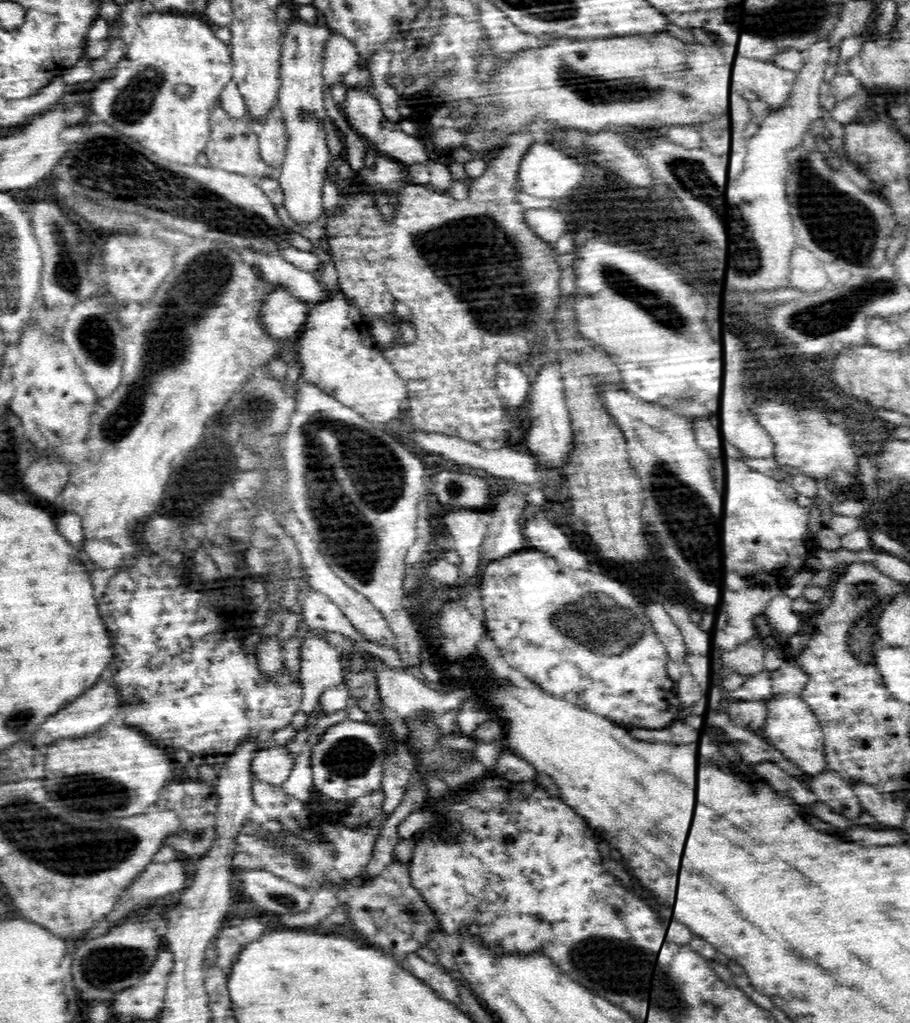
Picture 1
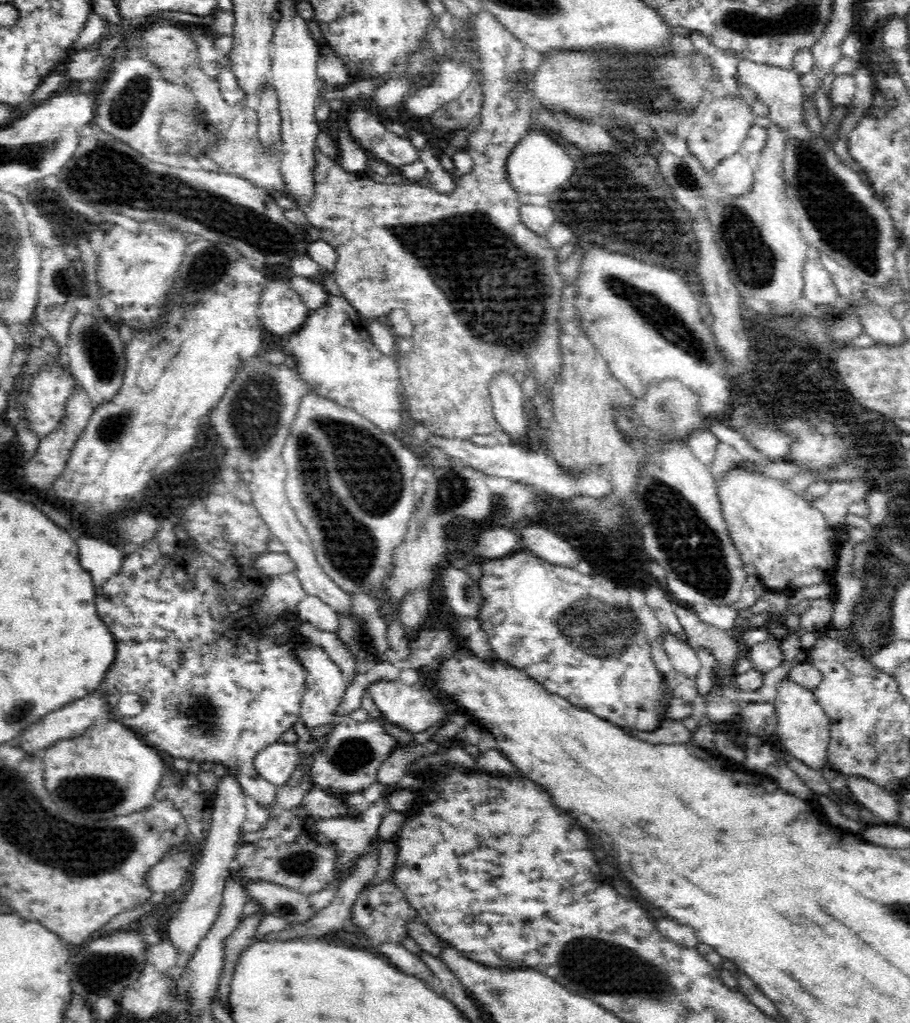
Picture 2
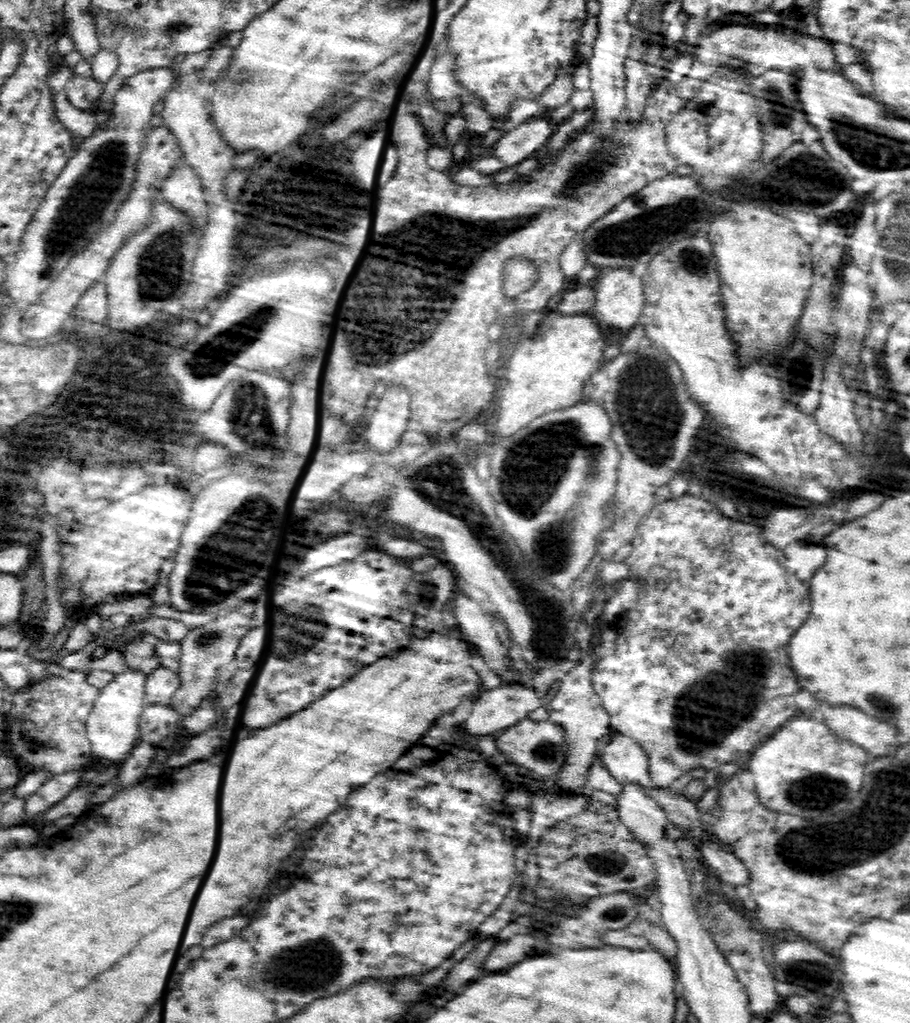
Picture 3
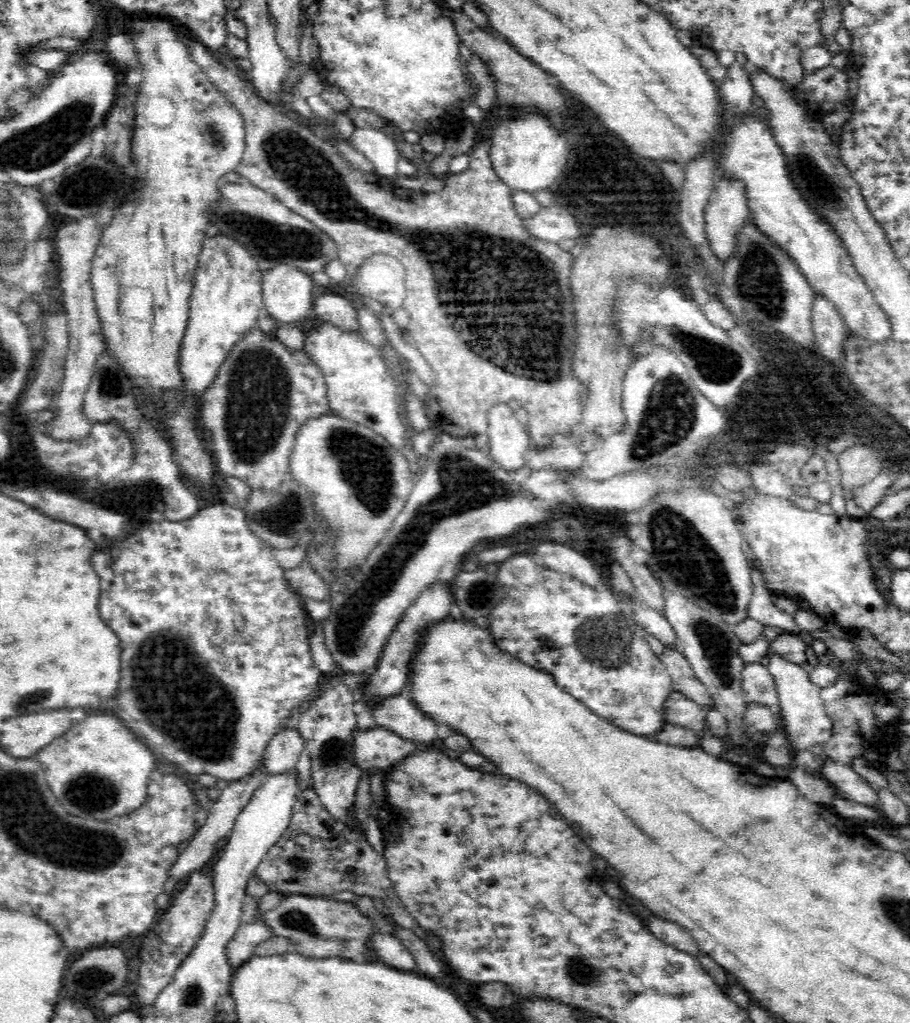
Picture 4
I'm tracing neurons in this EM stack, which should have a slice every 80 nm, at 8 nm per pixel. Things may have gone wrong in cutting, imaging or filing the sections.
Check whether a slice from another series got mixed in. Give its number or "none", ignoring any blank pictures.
none

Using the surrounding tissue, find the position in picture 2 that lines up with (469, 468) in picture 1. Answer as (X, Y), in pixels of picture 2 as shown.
(464, 467)

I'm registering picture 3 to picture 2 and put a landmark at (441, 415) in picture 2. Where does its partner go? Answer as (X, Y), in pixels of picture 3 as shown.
(458, 412)

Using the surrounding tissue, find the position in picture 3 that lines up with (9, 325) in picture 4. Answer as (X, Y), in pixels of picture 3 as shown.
(898, 325)

